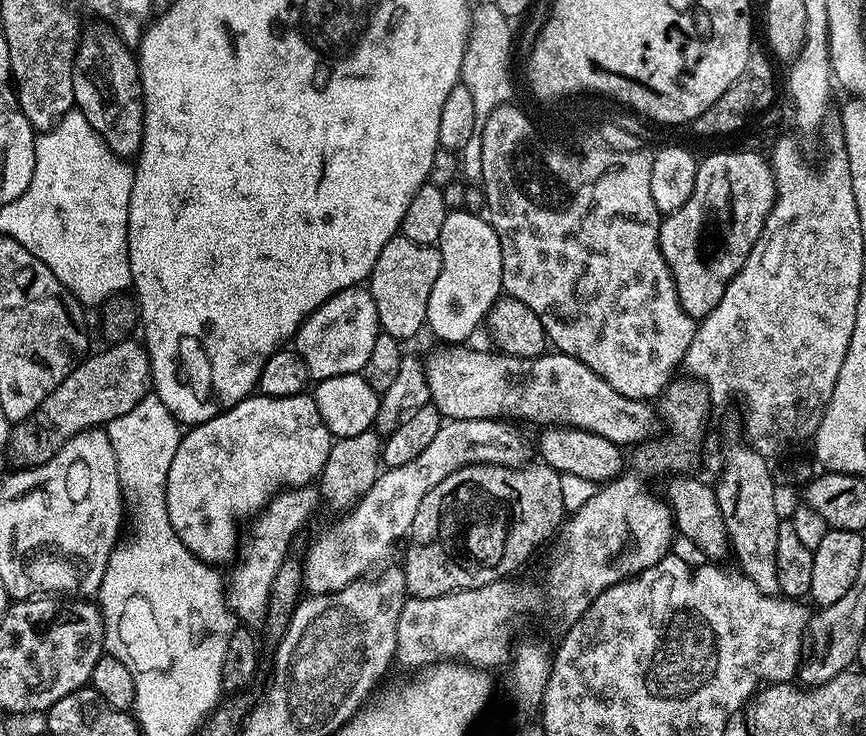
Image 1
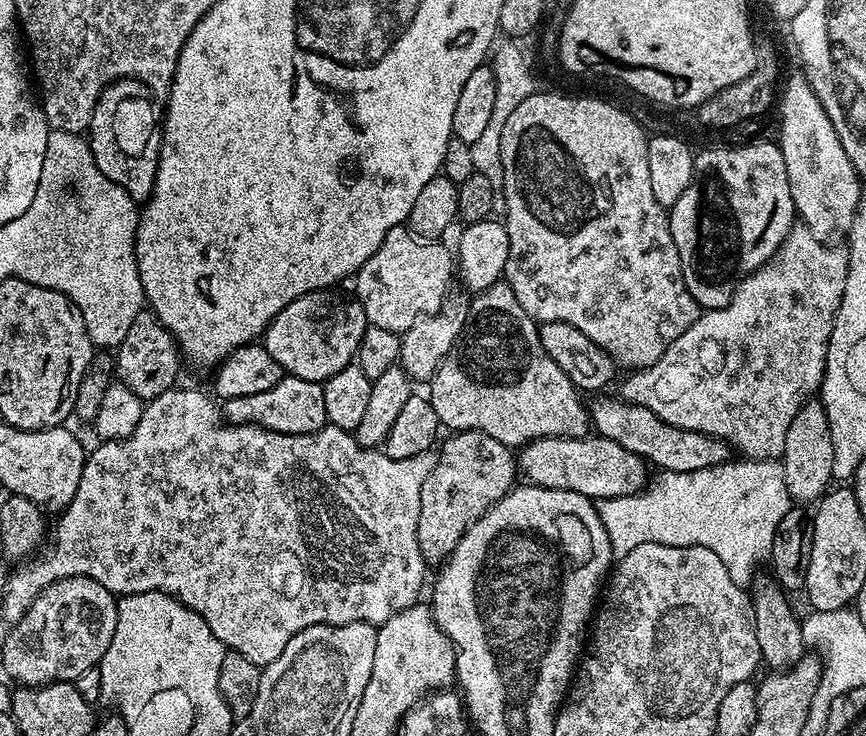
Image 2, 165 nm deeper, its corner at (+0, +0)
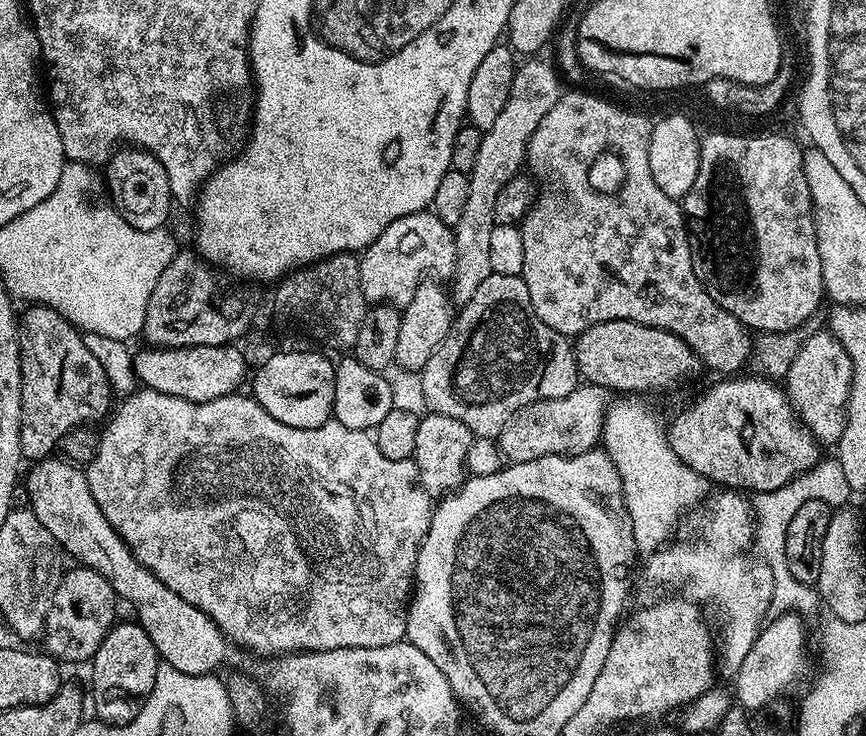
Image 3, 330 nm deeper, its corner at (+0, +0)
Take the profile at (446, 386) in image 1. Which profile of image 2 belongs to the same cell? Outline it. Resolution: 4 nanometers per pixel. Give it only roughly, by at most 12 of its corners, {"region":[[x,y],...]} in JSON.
{"region":[[600,394],[599,435],[666,472],[729,459],[723,440],[670,426],[646,406]]}

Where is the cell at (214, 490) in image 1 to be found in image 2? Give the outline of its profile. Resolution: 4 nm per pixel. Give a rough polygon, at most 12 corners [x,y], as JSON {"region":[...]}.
{"region":[[285,375],[223,401],[230,424],[310,434],[328,424],[324,386]]}

